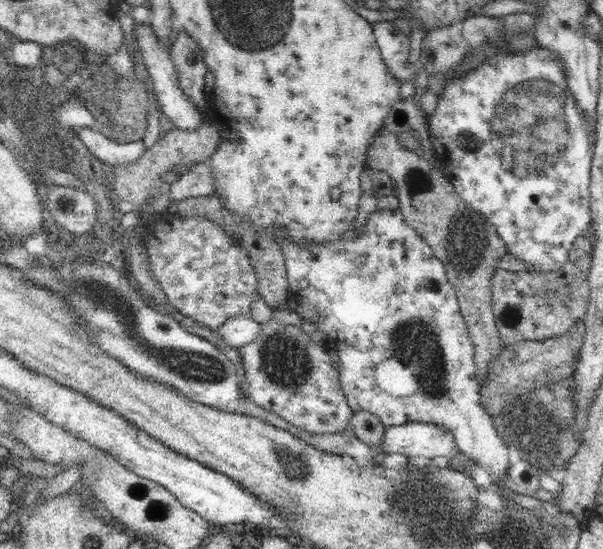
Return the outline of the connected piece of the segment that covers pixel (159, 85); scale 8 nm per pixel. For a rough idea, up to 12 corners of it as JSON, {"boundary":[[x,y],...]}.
{"boundary":[[151,23],[135,41],[161,113],[177,129],[199,131],[201,109],[181,91],[171,49]]}

